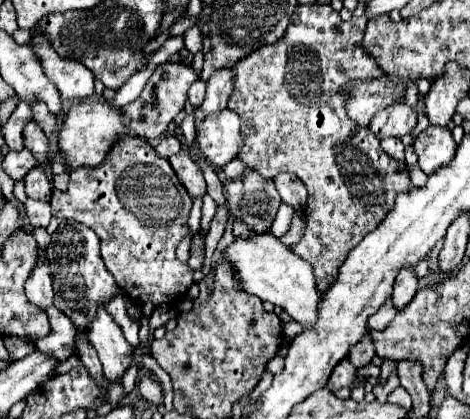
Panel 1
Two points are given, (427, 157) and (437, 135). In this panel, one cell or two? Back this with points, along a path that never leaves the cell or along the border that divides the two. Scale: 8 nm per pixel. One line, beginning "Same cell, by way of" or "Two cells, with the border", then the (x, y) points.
Same cell, by way of (436, 146)

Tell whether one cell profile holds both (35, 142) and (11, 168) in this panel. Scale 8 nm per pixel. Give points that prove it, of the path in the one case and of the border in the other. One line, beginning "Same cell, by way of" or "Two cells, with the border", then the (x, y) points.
Two cells, with the border (24, 148), (30, 150), (30, 152), (33, 154), (33, 157), (38, 162), (41, 162), (43, 165)

